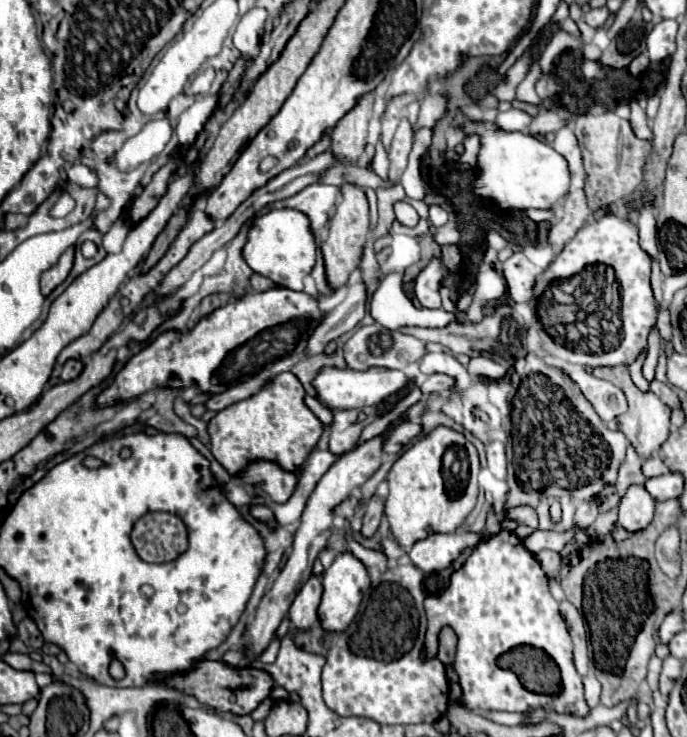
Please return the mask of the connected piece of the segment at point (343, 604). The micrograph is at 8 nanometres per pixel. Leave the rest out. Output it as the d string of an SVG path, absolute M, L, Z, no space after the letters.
M345 551L335 557L329 569L323 571L321 583L323 583L323 599L319 605L319 621L327 631L343 631L359 611L363 593L369 587L367 567L351 551Z

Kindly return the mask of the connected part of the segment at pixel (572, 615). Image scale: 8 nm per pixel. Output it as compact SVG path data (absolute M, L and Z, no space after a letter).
M561 601L561 615L567 623L569 635L573 639L573 661L579 671L579 675L587 675L589 669L589 657L587 657L587 631L581 615L569 601Z

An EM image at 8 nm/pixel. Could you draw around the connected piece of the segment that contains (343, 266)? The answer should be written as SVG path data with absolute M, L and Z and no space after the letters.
M343 183L341 185L341 201L335 207L335 215L329 219L329 237L321 243L327 279L333 287L345 285L351 271L357 269L367 233L369 233L369 205L367 205L365 191L355 183Z

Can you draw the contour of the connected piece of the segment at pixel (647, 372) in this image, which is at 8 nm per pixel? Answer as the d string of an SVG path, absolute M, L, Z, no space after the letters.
M657 329L651 331L649 335L649 345L647 345L647 357L645 357L645 363L643 363L643 375L647 381L653 381L655 379L655 367L657 367L657 359L659 359L659 333Z

